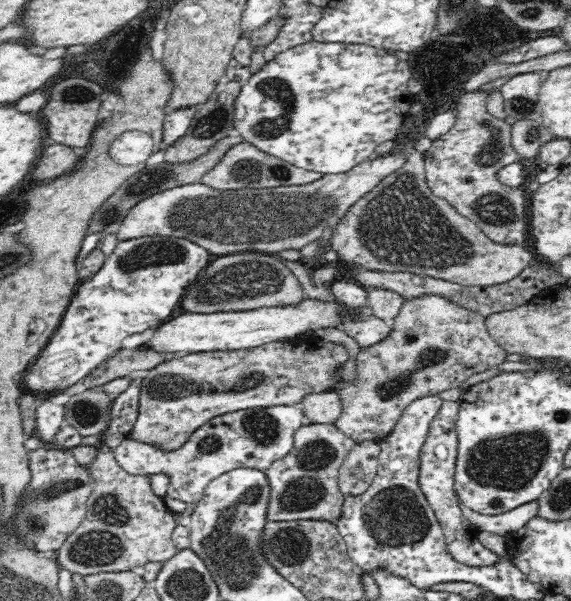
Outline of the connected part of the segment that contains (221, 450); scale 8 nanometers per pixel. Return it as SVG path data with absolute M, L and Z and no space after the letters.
M277 404L274 407L268 408L233 411L214 417L208 423L204 423L176 451L164 451L163 449L158 449L153 445L142 443L129 437L120 443L118 447L115 447L116 461L124 470L132 475L150 476L160 475L160 473L167 475L170 478L170 483L164 497L195 505L203 496L208 483L220 477L223 473L239 467L249 467L265 472L272 463L282 459L292 449L294 432L302 426L304 415L303 408L294 404Z

